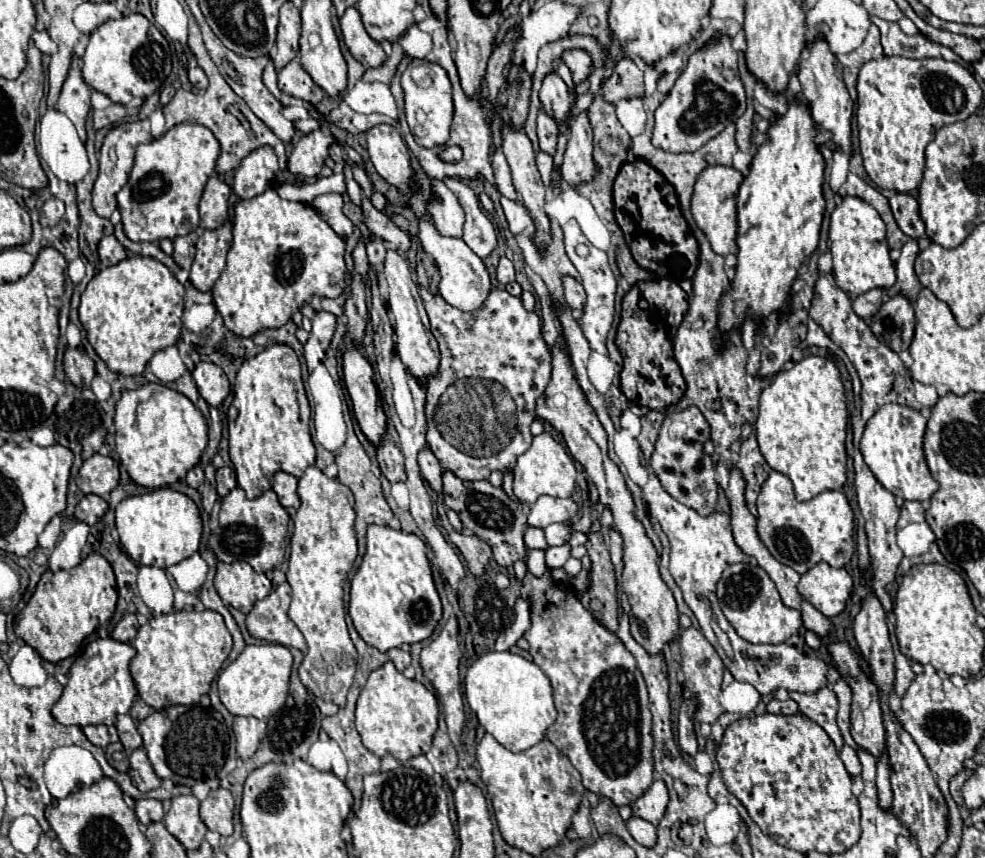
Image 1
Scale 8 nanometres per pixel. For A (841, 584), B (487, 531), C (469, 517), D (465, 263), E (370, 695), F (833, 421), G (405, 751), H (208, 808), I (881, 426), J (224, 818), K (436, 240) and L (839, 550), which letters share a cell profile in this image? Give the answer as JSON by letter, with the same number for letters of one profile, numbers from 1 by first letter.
{"A":1,"B":2,"C":2,"D":3,"E":4,"F":5,"G":4,"H":6,"I":7,"J":6,"K":3,"L":8}

